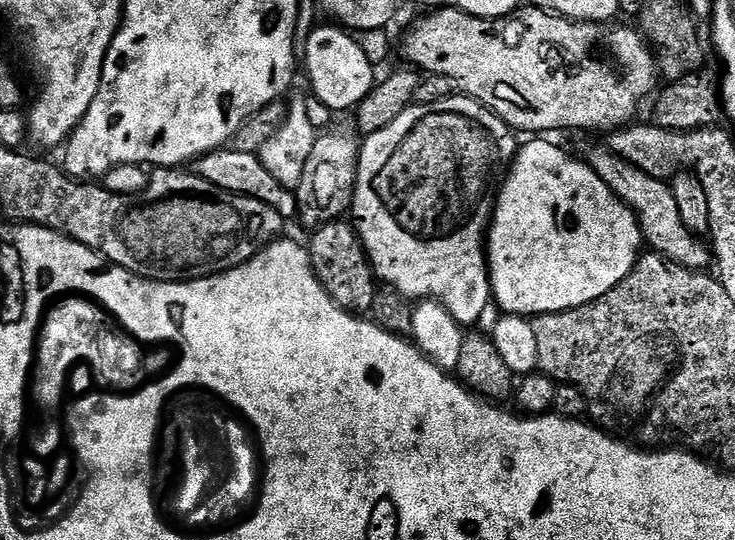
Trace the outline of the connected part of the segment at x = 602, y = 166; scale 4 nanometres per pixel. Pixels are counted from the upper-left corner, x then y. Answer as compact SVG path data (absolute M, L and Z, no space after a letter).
M607 146L590 149L588 156L586 155L586 163L596 171L598 178L602 178L602 182L606 182L606 186L616 198L636 213L641 237L651 251L660 253L668 260L685 264L693 270L709 267L709 253L700 249L700 244L696 241L699 239L682 222L682 214L678 214L678 202L674 202L674 194L665 181L654 178L638 170L630 162L618 158L618 154L614 154Z

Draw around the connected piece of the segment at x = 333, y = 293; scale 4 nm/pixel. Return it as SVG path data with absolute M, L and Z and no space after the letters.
M338 219L326 226L315 229L311 233L312 241L307 241L306 244L308 257L312 259L312 269L318 278L318 282L326 289L330 298L339 308L344 308L353 314L368 314L371 313L374 306L374 294L378 287L378 281L373 273L372 263L368 261L368 256L364 252L360 235L351 223L344 223L343 219Z

